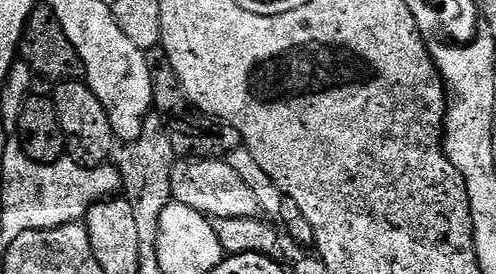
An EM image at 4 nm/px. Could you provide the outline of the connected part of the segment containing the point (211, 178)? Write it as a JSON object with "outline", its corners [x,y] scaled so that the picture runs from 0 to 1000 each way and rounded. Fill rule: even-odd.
{"outline":[[[383,577],[357,588],[347,620],[347,734],[375,745],[375,759],[391,759],[391,774],[411,785],[421,803],[462,796],[464,788],[498,796],[526,792],[528,763],[520,712],[464,613],[458,584],[442,577]]]}

